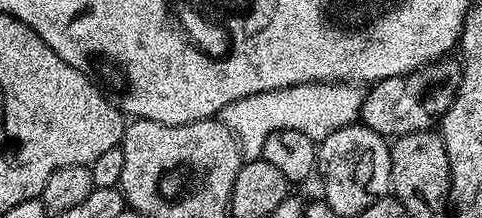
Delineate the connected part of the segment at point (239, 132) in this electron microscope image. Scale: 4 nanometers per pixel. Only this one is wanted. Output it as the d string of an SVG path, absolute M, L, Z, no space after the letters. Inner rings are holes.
M351 82L299 84L242 98L222 109L218 118L234 134L241 157L250 161L261 159L262 146L274 130L299 130L306 138L321 142L339 128L355 125L363 102L364 92Z

